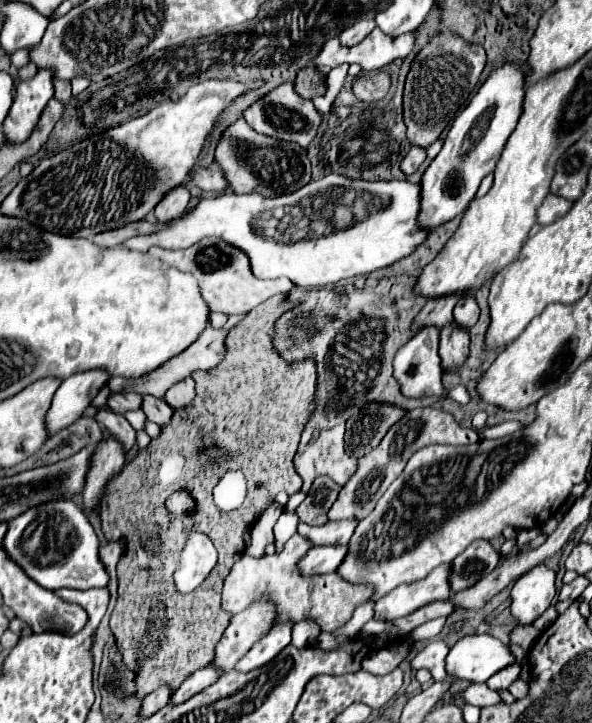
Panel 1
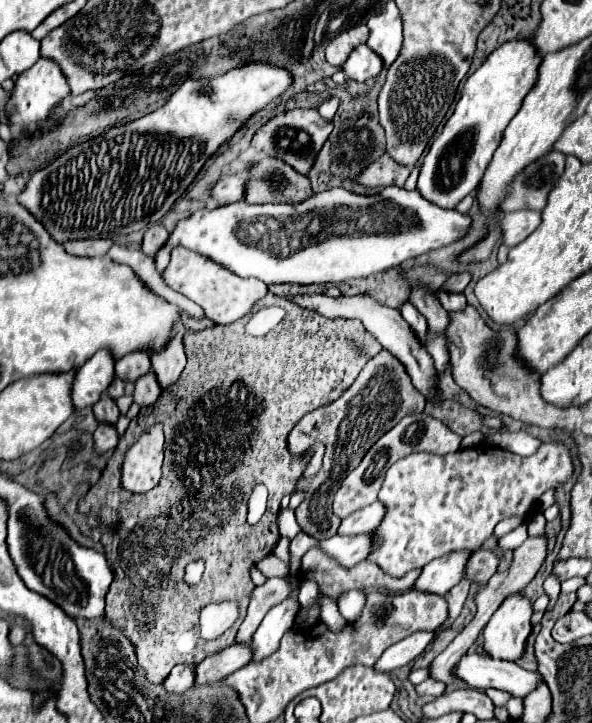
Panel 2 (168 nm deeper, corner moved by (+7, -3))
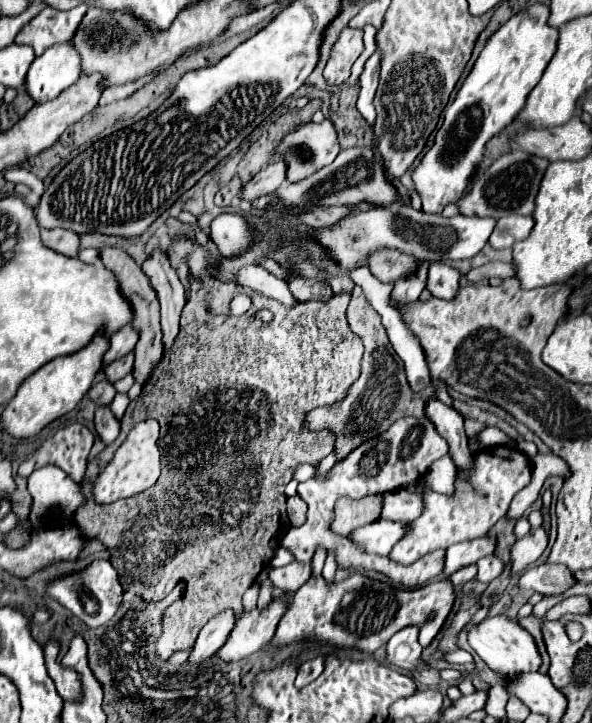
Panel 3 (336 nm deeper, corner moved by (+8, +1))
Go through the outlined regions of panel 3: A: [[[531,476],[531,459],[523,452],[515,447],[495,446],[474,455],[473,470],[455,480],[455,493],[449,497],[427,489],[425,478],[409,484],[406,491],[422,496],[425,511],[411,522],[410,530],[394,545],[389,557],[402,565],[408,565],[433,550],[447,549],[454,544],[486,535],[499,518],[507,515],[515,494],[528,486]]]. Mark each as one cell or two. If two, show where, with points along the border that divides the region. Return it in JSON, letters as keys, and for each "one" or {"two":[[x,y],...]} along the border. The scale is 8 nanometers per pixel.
{"A":"one"}

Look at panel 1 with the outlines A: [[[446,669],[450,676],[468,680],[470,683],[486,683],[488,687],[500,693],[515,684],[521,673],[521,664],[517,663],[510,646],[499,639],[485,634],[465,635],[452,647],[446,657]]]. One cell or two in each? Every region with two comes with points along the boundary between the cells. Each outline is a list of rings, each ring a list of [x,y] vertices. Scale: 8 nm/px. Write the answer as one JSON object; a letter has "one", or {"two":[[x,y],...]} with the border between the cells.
{"A":{"two":[[516,663],[513,662],[498,670],[485,682]]}}

